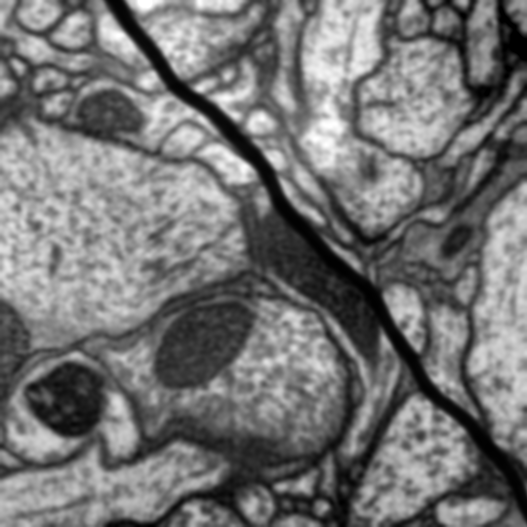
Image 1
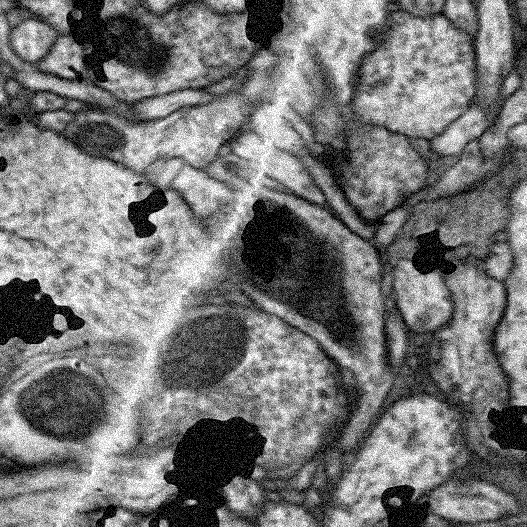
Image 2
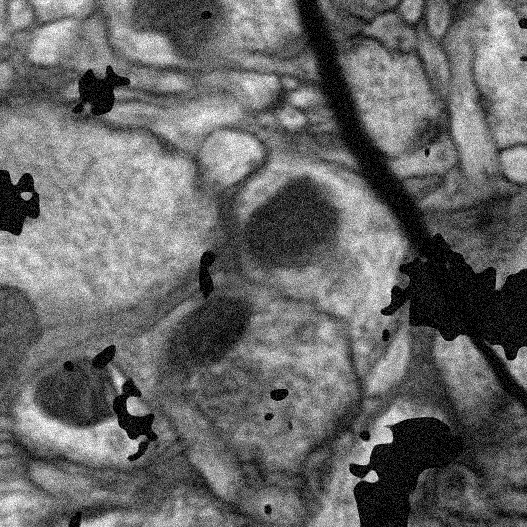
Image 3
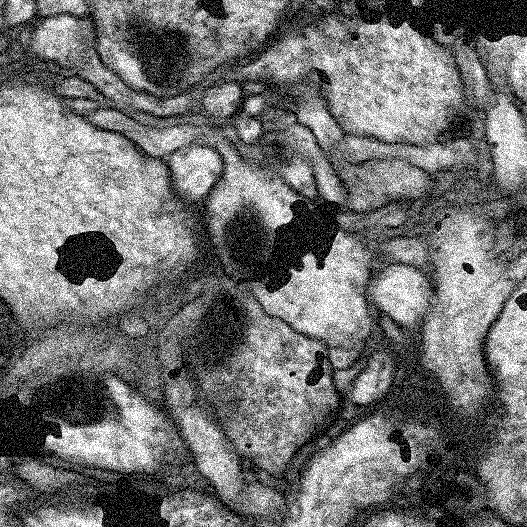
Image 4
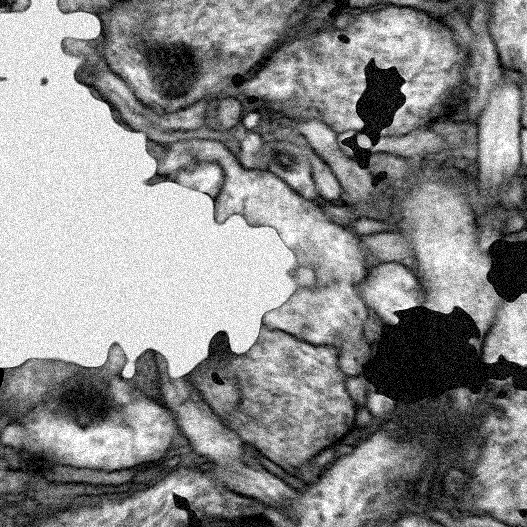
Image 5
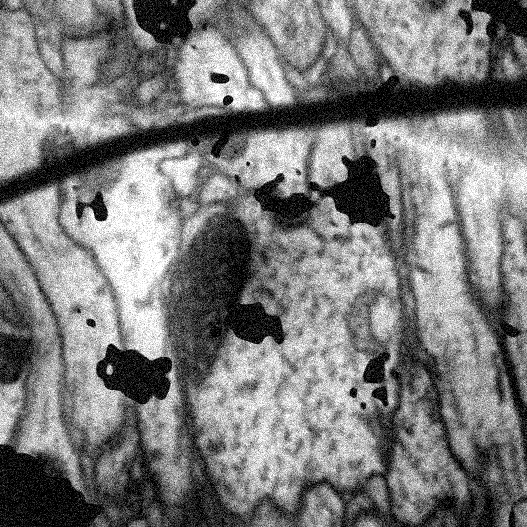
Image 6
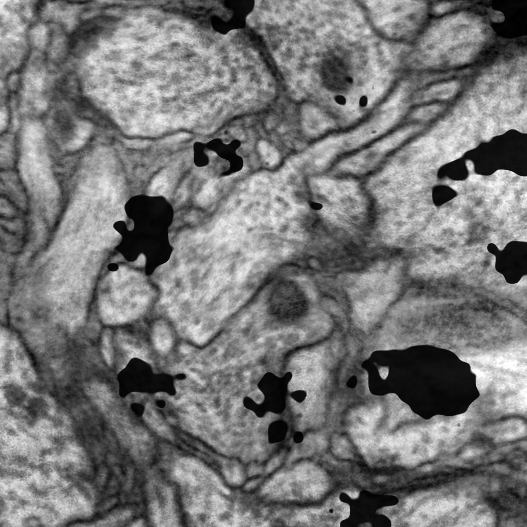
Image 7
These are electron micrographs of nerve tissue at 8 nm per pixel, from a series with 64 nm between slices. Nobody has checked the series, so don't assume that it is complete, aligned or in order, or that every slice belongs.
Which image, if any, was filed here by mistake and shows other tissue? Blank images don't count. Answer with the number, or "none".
6

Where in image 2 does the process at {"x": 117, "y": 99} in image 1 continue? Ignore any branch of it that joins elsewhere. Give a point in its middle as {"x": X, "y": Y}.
{"x": 195, "y": 133}

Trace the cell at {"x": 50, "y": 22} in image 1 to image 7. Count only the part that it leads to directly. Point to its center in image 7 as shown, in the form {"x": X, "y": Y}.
{"x": 450, "y": 42}

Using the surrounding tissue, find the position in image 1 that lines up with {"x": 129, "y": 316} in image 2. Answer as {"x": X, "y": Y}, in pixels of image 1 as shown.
{"x": 130, "y": 295}

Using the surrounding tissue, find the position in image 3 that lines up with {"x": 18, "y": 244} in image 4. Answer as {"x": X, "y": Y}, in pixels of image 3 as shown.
{"x": 42, "y": 245}

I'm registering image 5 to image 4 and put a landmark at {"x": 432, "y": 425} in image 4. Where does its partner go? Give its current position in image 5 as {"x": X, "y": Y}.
{"x": 435, "y": 429}

